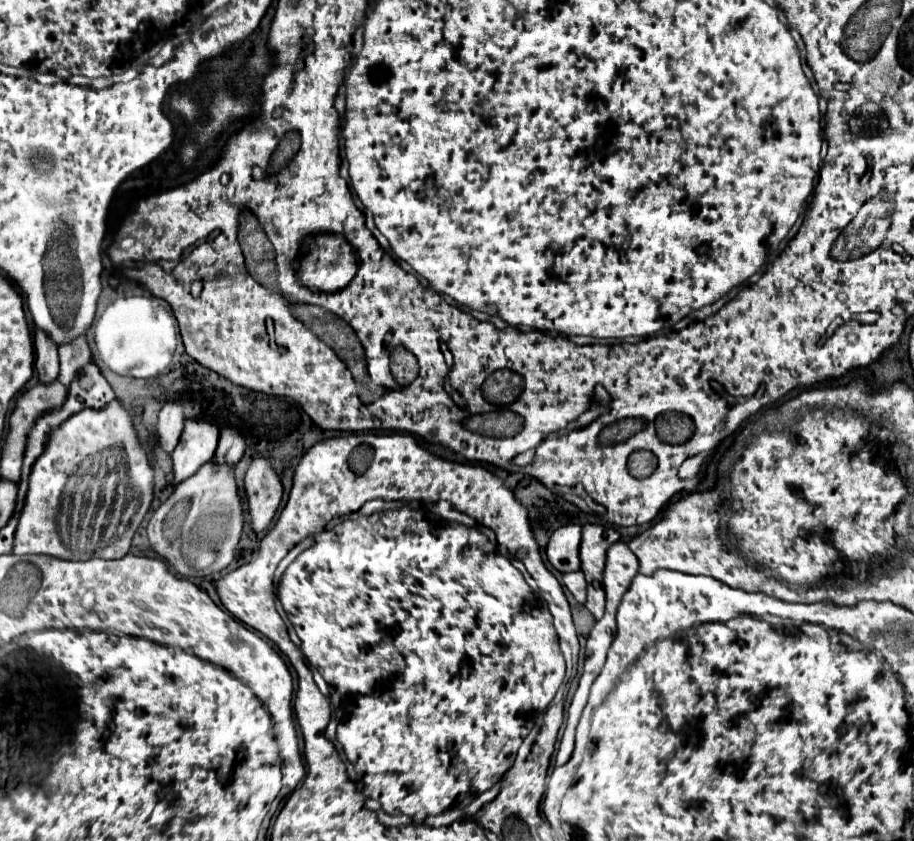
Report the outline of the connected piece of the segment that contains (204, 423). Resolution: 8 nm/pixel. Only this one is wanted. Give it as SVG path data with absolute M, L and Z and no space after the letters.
M188 420L176 450L172 452L174 486L194 476L204 462L214 458L220 432L208 420Z

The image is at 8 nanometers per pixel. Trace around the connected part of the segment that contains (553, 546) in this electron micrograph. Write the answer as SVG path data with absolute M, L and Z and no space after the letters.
M578 524L562 526L552 534L546 546L546 556L558 572L566 574L580 570L580 560L578 560L580 538L582 538L582 526Z

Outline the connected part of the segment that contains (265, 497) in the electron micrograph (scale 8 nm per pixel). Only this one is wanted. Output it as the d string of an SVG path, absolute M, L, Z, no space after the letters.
M254 458L244 476L244 492L252 530L254 532L266 530L282 498L280 478L276 476L268 460Z

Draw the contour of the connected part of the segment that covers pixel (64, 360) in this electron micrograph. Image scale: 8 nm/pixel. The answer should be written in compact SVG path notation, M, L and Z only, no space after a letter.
M86 336L72 340L72 344L62 344L60 352L60 376L58 380L70 388L72 380L80 374L80 370L90 362L90 348L86 344Z

